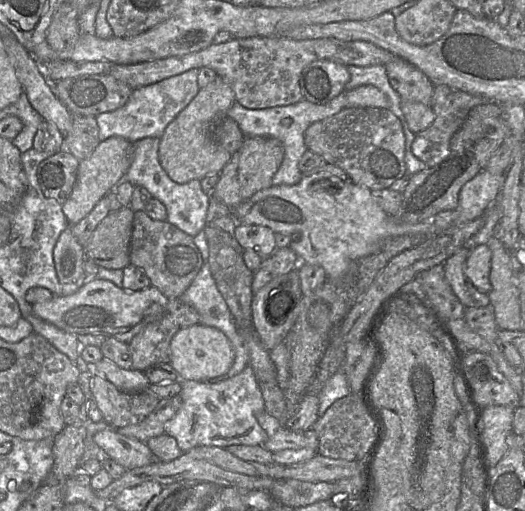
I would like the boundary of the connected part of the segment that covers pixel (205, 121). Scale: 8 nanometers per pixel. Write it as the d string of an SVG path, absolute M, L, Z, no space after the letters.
M217 75L212 82L200 88L192 101L166 127L160 138L158 156L161 166L174 182L201 181L208 174L219 174L230 161L232 155L213 140L211 128L235 102L231 86Z

